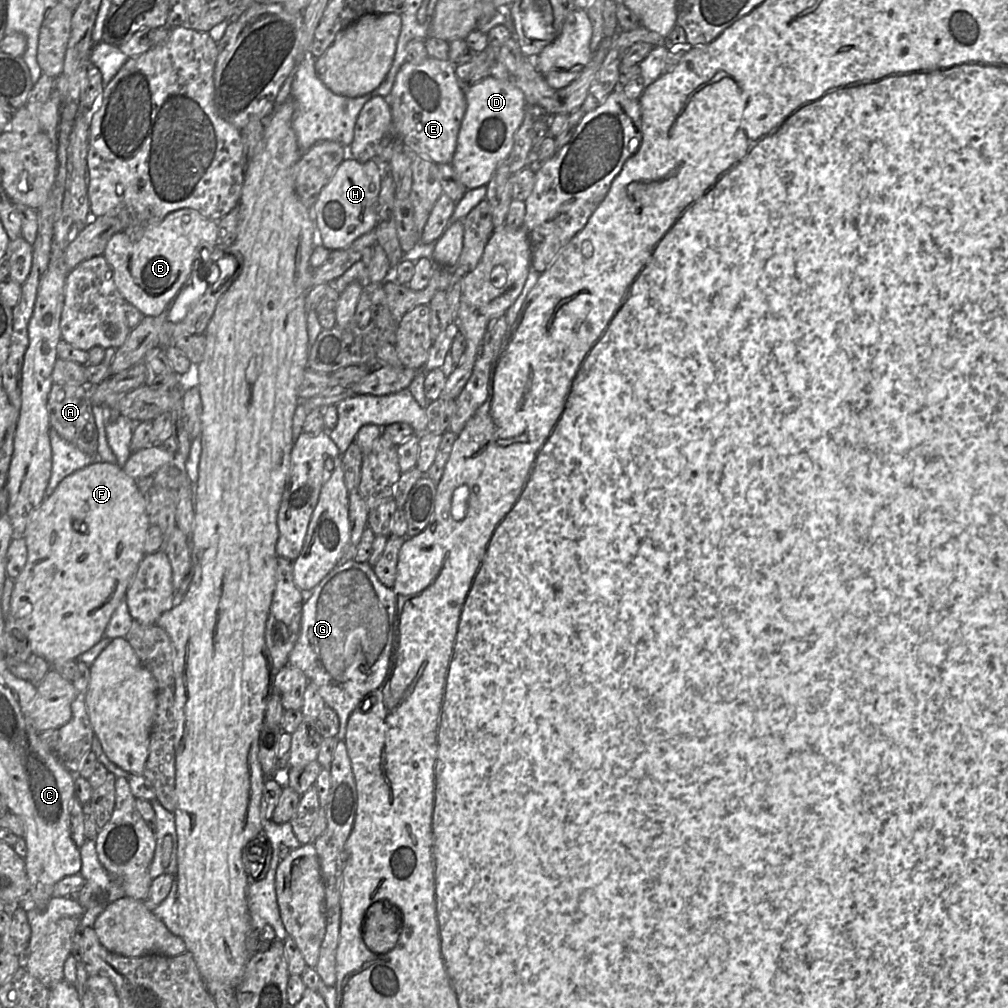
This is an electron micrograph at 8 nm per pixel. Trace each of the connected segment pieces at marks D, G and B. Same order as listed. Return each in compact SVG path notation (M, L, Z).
M488 76L465 92L466 111L461 121L456 149L451 166L457 179L467 190L485 186L490 181L498 165L512 150L514 137L522 125L525 116L526 101L522 91L514 84L511 77L499 80Z
M368 562L340 563L305 596L300 634L288 661L317 686L325 705L337 713L338 740L345 741L350 715L386 677L395 614L393 590L378 580Z
M182 208L179 210L172 211L168 213L160 222L154 225L149 225L143 230L134 230L134 231L141 232L141 236L139 237L139 239L131 239L129 237L129 232L120 231L112 235L112 237L109 239L108 243L106 244L105 250L103 252L103 256L105 257L110 267L112 268L114 284L118 292L120 293L120 295L127 303L137 308L144 317L155 317L166 312L168 307L176 297L176 295L179 293L180 289L188 281L191 271L201 271L201 269L203 269L203 271L207 272L208 276L210 275L210 273L211 274L215 273L216 275L214 277L214 280L216 280L217 278L225 278L227 275L230 274L238 274L239 272L240 263L237 257L232 254L231 246L225 247L219 242L217 222L202 216L196 210L189 209L189 208Z

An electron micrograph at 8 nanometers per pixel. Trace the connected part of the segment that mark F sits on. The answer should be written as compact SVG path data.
M96 460L90 465L65 477L52 495L44 499L41 505L32 513L24 532L28 553L27 561L22 572L14 580L10 610L7 616L9 621L21 629L27 637L32 654L44 658L50 664L55 661L76 661L81 654L88 651L104 637L104 631L114 610L121 600L125 598L127 589L136 570L145 556L144 543L150 525L151 523L146 512L144 499L137 486L136 480L128 476L123 468L117 464Z

